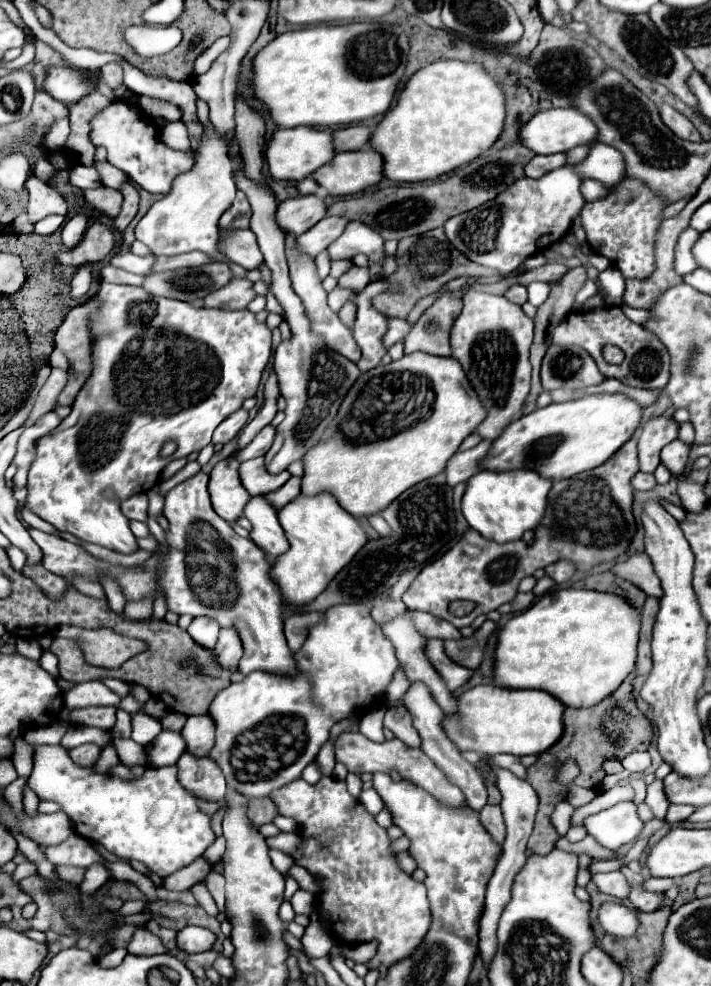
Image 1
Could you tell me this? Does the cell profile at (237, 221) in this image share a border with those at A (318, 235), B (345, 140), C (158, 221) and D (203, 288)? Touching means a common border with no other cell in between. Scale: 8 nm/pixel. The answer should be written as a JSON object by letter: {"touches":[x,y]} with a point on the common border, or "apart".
{"A":"apart","B":"apart","C":{"touches":[226,210]},"D":"apart"}

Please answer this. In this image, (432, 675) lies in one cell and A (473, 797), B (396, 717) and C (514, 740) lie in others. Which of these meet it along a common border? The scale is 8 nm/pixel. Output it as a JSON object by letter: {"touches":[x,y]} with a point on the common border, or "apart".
{"A":{"touches":[430,695]},"B":"apart","C":{"touches":[457,707]}}

